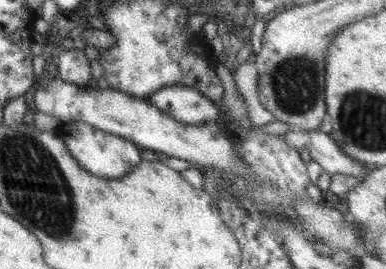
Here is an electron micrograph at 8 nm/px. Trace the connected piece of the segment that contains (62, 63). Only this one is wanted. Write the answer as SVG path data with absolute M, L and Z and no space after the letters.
M70 47L66 52L60 52L56 56L58 76L65 82L78 85L91 85L94 80L91 77L90 61L78 47Z

